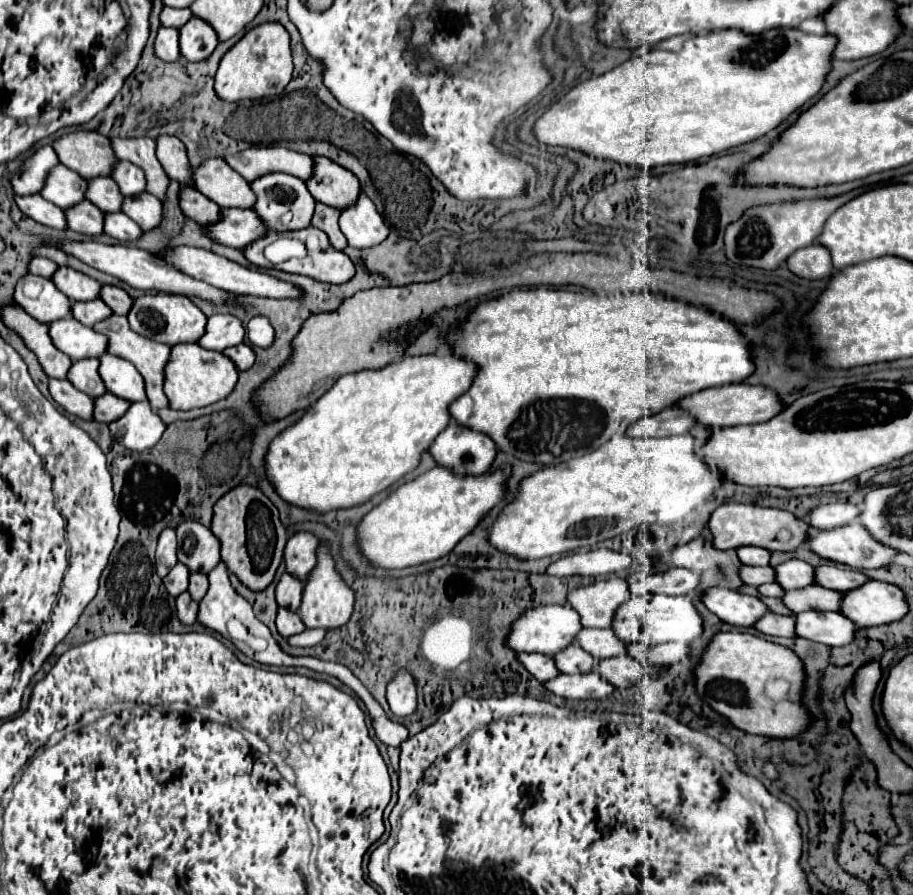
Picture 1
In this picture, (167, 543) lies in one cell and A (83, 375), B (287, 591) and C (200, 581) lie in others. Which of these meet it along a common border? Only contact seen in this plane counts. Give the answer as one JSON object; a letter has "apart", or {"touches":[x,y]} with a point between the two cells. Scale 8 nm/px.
{"A":"apart","B":"apart","C":"apart"}

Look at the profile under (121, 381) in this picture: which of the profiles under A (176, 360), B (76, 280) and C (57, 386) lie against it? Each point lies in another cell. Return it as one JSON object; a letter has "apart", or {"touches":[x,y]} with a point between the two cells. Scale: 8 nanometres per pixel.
{"A":"apart","B":"apart","C":"apart"}

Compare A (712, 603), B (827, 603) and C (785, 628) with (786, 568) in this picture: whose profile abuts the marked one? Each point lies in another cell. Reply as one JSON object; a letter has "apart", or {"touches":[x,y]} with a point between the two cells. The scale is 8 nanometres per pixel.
{"A":"apart","B":{"touches":[798,588]},"C":"apart"}

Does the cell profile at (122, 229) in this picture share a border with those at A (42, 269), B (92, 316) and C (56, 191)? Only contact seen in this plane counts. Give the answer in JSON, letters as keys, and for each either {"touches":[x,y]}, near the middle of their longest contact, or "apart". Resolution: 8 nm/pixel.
{"A":"apart","B":"apart","C":"apart"}

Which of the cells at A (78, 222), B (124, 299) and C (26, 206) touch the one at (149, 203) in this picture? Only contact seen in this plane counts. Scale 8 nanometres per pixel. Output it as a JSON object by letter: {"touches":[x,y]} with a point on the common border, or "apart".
{"A":"apart","B":"apart","C":"apart"}

